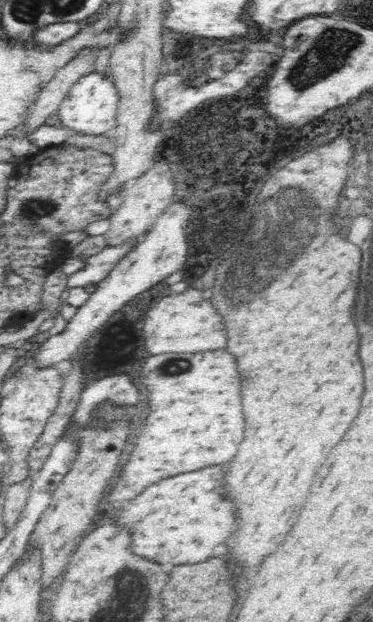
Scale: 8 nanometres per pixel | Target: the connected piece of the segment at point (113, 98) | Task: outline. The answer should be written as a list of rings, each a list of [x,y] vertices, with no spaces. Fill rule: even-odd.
[[[91,72],[80,77],[72,86],[59,109],[55,113],[56,121],[65,129],[78,131],[87,135],[110,134],[116,127],[119,92],[111,78],[107,80],[103,73]]]

